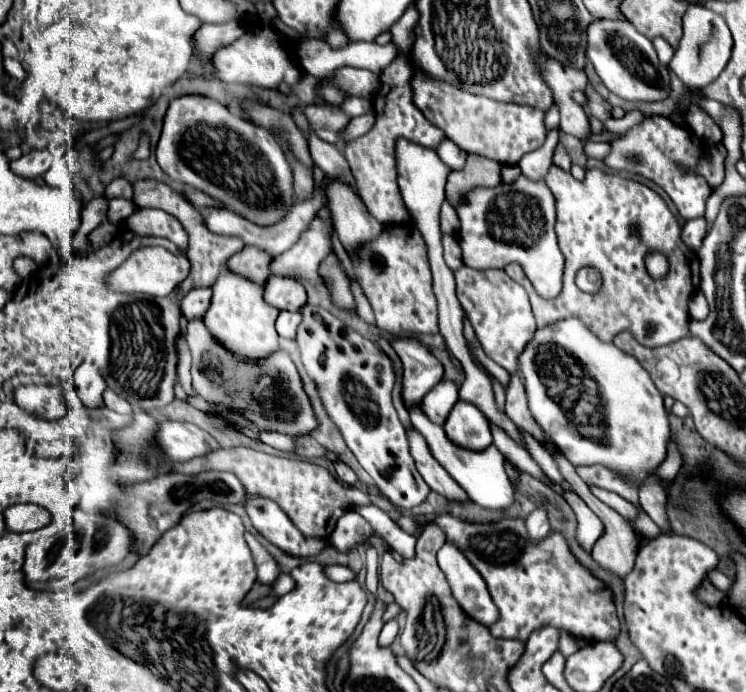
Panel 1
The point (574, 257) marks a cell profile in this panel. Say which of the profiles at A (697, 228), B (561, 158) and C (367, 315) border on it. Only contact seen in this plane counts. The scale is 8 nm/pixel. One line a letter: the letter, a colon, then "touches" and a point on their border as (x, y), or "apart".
A: touches (684, 242)
B: touches (561, 168)
C: apart

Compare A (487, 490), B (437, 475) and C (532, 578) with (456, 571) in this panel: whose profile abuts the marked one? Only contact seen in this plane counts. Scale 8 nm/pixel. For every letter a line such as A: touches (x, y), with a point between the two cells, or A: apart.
A: apart
B: apart
C: touches (481, 576)

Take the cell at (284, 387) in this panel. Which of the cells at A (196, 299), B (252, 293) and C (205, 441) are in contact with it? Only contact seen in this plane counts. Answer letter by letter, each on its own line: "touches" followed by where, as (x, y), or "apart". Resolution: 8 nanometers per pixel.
A: touches (195, 317)
B: touches (233, 351)
C: apart

